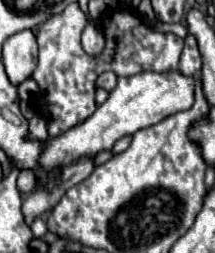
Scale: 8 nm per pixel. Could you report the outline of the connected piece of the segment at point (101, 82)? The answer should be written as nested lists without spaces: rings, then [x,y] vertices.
[[[102,72],[96,80],[96,88],[104,88],[104,90],[112,90],[116,86],[116,74],[114,72]]]

